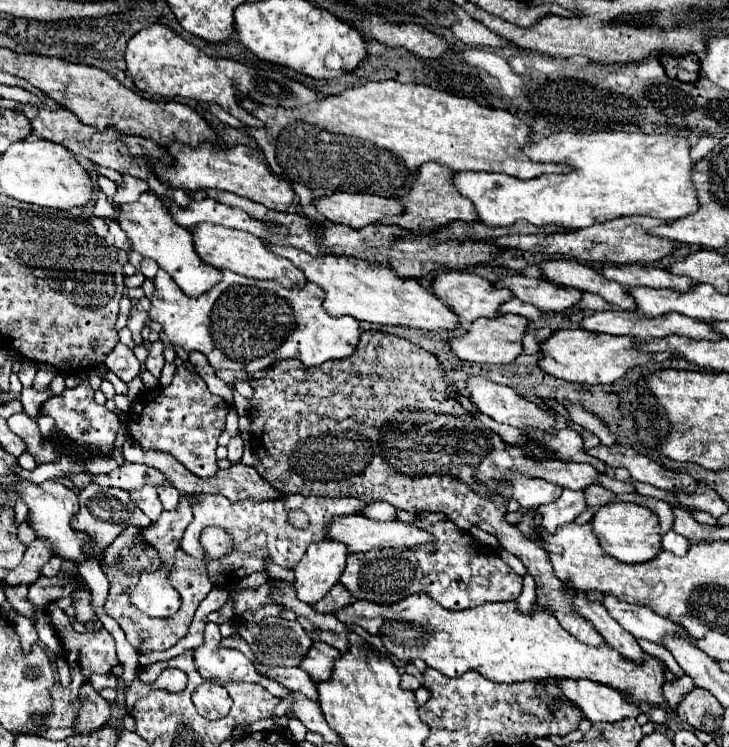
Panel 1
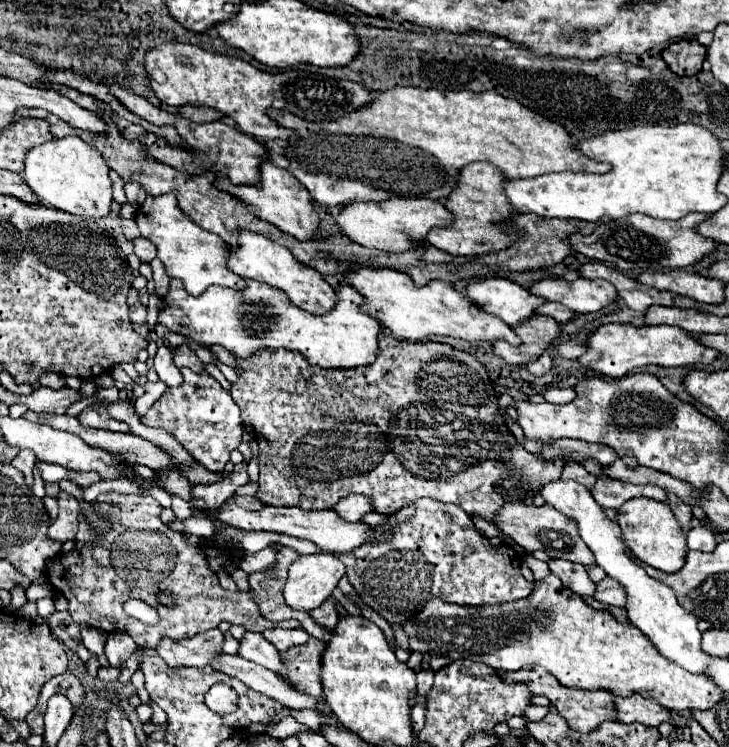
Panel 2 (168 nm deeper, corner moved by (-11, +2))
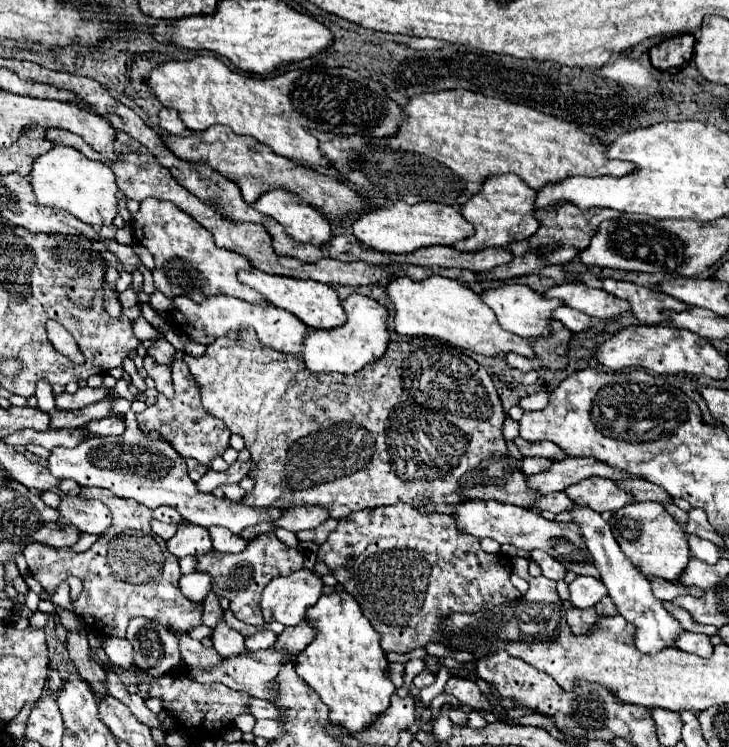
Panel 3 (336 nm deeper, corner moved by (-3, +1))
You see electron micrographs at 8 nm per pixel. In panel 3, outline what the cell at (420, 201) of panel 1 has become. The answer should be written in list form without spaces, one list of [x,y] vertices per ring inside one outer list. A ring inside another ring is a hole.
[[[489,175],[481,189],[461,205],[461,215],[473,225],[475,233],[459,243],[457,251],[479,251],[487,247],[505,247],[513,241],[531,237],[539,229],[539,221],[533,217],[535,191],[527,187],[517,175]]]

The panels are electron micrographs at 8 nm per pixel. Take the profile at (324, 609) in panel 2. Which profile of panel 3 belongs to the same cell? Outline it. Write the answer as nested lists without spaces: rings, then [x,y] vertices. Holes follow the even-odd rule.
[[[303,619],[295,627],[285,627],[285,631],[279,635],[275,643],[275,649],[289,649],[291,653],[299,653],[307,647],[307,643],[315,639],[315,635],[315,627],[307,619]]]

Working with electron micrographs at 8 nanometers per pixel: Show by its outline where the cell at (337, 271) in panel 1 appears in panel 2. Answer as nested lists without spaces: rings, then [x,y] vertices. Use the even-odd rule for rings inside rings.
[[[357,270],[355,274],[345,274],[355,290],[359,290],[365,298],[363,310],[373,318],[379,318],[383,326],[387,326],[401,340],[429,340],[429,336],[453,336],[461,340],[481,340],[495,342],[505,340],[513,346],[521,344],[521,338],[495,314],[485,312],[477,304],[473,304],[465,294],[457,292],[451,284],[443,280],[431,280],[425,286],[415,286],[411,276],[397,270]]]

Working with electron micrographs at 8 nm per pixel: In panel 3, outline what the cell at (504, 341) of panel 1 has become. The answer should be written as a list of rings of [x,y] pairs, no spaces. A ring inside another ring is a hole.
[[[551,321],[549,323],[551,333],[539,339],[529,339],[535,357],[527,359],[527,357],[519,357],[515,353],[507,353],[505,361],[511,367],[517,367],[521,371],[531,371],[531,369],[539,369],[539,367],[549,367],[549,369],[561,369],[567,365],[567,345],[569,345],[569,337],[573,335],[563,323],[559,321]]]

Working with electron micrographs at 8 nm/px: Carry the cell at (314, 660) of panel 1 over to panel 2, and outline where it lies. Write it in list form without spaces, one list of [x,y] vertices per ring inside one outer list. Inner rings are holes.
[[[309,638],[303,646],[293,646],[291,650],[279,652],[285,668],[277,672],[285,682],[289,682],[295,690],[305,692],[313,698],[323,696],[323,686],[319,682],[321,670],[321,654],[325,644],[317,638]]]

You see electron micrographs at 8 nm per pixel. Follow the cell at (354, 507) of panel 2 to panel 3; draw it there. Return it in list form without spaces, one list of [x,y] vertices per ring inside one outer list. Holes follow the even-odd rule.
[[[293,507],[275,525],[297,533],[303,529],[315,529],[327,519],[329,519],[327,507]]]

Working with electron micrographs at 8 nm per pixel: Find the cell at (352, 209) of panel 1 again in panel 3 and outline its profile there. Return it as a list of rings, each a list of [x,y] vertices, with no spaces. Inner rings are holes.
[[[397,201],[395,205],[361,213],[361,217],[353,221],[351,231],[359,239],[359,243],[363,243],[369,249],[387,253],[411,253],[415,249],[431,245],[453,245],[455,241],[469,237],[473,233],[473,227],[451,205],[443,203],[407,205],[403,201]]]

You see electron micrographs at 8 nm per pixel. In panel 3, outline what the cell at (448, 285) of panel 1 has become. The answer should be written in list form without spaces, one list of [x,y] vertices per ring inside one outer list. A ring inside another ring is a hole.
[[[501,285],[497,289],[487,289],[481,293],[481,299],[489,307],[493,307],[497,321],[505,331],[515,333],[515,335],[525,337],[525,339],[547,335],[551,311],[561,305],[561,299],[545,299],[539,293],[531,291],[527,285]]]

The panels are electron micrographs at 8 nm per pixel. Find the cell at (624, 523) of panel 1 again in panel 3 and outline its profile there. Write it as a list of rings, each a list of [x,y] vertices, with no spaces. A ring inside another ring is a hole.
[[[645,501],[645,503],[629,503],[613,513],[609,519],[611,531],[623,549],[623,553],[637,565],[637,569],[645,575],[661,577],[667,581],[675,581],[689,561],[689,545],[687,537],[677,525],[677,521],[665,511],[661,503]]]

